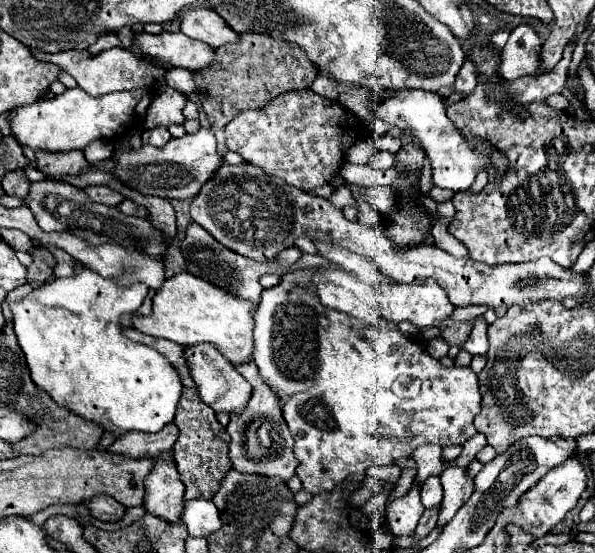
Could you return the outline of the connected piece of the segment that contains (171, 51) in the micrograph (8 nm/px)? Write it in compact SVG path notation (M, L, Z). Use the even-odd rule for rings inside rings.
M161 32L157 36L153 34L137 34L135 42L147 56L155 60L163 60L169 66L179 66L187 70L203 70L209 68L215 60L215 48L209 48L197 40L187 38L181 32Z

